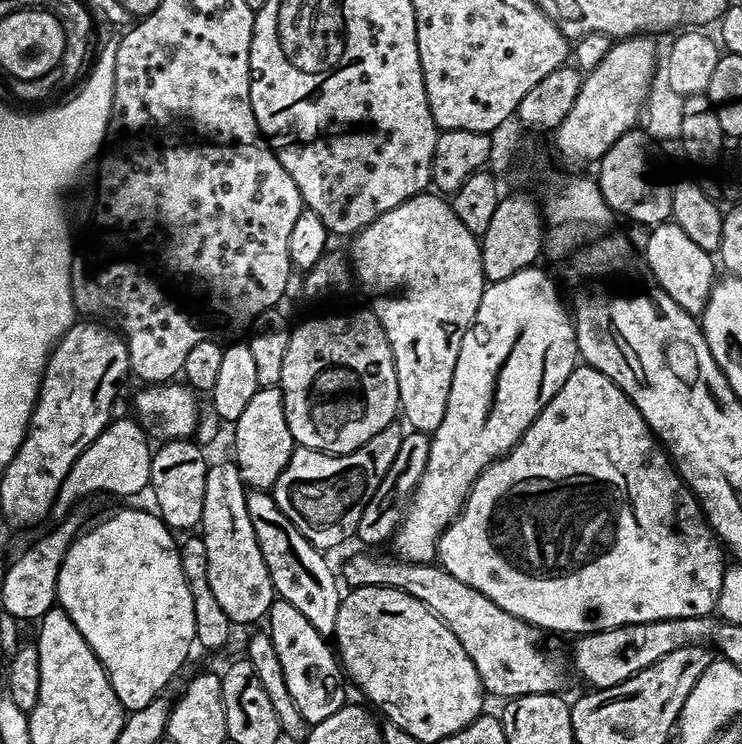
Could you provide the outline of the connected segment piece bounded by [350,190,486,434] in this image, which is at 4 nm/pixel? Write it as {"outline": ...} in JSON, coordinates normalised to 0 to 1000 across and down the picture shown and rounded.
{"outline":[[[573,255],[558,266],[531,277],[531,282],[520,282],[504,298],[499,298],[488,310],[473,319],[474,339],[472,337],[472,353],[481,383],[487,382],[499,397],[503,398],[500,418],[505,419],[515,444],[520,444],[520,454],[526,460],[526,470],[531,476],[531,492],[536,508],[536,530],[539,531],[539,554],[543,569],[554,579],[588,581],[590,573],[596,573],[596,562],[601,558],[601,538],[606,535],[606,519],[612,508],[612,487],[617,487],[617,465],[623,465],[623,454],[628,454],[628,444],[639,433],[639,422],[644,417],[644,406],[650,406],[650,395],[655,386],[652,364],[650,363],[650,341],[647,340],[647,324],[639,313],[623,304],[617,288],[612,288],[608,273],[597,262],[584,261]]]}

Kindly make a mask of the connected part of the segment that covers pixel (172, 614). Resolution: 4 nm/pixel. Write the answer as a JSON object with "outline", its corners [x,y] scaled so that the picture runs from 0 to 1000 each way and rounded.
{"outline":[[[162,683],[158,688],[148,690],[142,699],[132,700],[125,710],[116,710],[98,724],[96,734],[89,739],[89,747],[84,750],[84,761],[78,766],[78,782],[75,784],[75,805],[80,816],[85,817],[94,831],[94,836],[100,836],[100,841],[105,841],[111,858],[116,858],[121,874],[127,874],[127,879],[137,890],[137,895],[148,911],[148,922],[154,922],[154,933],[159,933],[162,948],[173,957],[185,957],[191,954],[191,949],[202,949],[202,944],[217,940],[220,930],[216,929],[241,906],[243,897],[252,890],[253,880],[257,879],[259,871],[261,872],[264,866],[261,804],[256,798],[251,772],[245,772],[240,726],[236,726],[239,722],[235,719],[233,711],[224,708],[209,687],[193,688],[189,683]]]}

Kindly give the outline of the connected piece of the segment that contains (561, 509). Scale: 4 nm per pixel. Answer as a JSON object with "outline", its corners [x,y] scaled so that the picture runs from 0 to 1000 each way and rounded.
{"outline":[[[788,488],[778,492],[768,503],[768,508],[763,508],[763,513],[757,513],[752,530],[747,530],[747,535],[741,535],[741,540],[733,547],[730,556],[725,556],[725,562],[720,562],[720,567],[712,574],[709,583],[704,583],[704,589],[685,606],[685,610],[666,620],[637,648],[633,664],[625,676],[625,684],[615,695],[613,702],[605,704],[601,714],[593,719],[590,733],[592,757],[602,769],[612,772],[612,777],[617,777],[617,782],[628,782],[628,788],[639,788],[639,793],[655,798],[655,804],[660,804],[660,809],[677,815],[677,820],[704,831],[712,839],[722,840],[729,847],[740,844],[744,849],[776,849],[775,852],[810,849],[811,847],[822,847],[833,841],[849,841],[850,839],[864,839],[865,836],[887,836],[888,833],[907,833],[908,831],[941,831],[942,828],[961,827],[966,821],[969,794],[973,793],[974,772],[978,765],[976,747],[978,753],[977,738],[973,735],[965,716],[961,715],[960,708],[956,707],[954,698],[950,696],[947,685],[943,684],[943,673],[927,657],[927,652],[918,645],[916,637],[911,633],[900,609],[895,606],[889,593],[879,585],[879,579],[873,575],[873,569],[865,562],[865,556],[860,556],[860,546],[854,546],[854,540],[849,540],[849,535],[844,535],[841,526],[833,519],[827,519],[827,513],[822,513],[822,508],[817,508],[817,503],[811,503],[811,497],[801,497],[794,489]]]}

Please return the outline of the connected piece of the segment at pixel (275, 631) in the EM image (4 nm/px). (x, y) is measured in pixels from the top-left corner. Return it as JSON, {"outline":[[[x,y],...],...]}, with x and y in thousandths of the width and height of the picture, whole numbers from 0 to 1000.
{"outline":[[[376,804],[367,808],[358,848],[369,863],[375,890],[380,890],[380,906],[385,906],[385,923],[391,926],[391,938],[396,938],[396,949],[402,949],[402,960],[407,960],[416,976],[445,965],[466,944],[466,909],[449,867],[391,809]]]}

